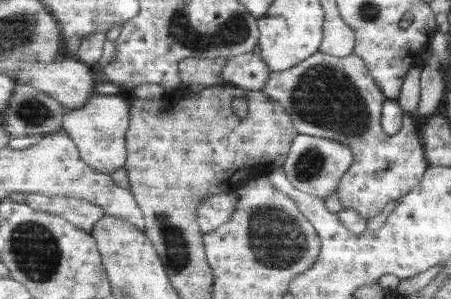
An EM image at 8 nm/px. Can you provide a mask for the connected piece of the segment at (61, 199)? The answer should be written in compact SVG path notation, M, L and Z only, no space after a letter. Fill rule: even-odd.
M27 193L26 203L39 212L55 213L71 224L82 228L86 233L92 231L97 220L103 218L105 211L96 204L72 196L53 196L41 193Z

